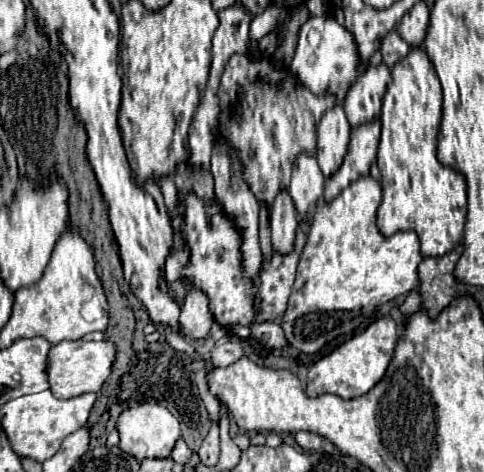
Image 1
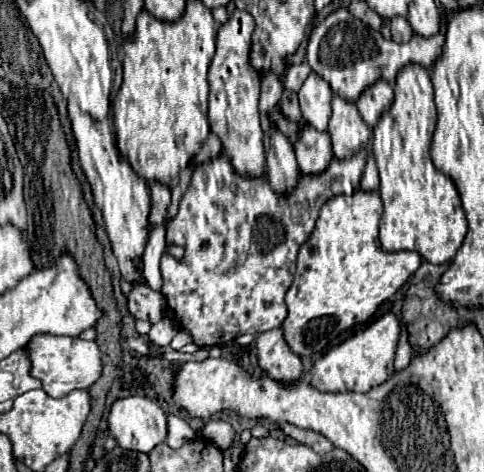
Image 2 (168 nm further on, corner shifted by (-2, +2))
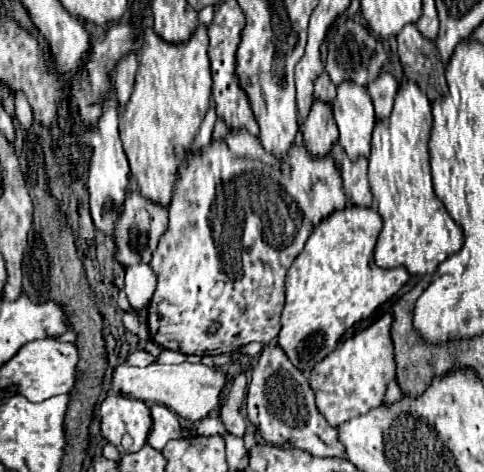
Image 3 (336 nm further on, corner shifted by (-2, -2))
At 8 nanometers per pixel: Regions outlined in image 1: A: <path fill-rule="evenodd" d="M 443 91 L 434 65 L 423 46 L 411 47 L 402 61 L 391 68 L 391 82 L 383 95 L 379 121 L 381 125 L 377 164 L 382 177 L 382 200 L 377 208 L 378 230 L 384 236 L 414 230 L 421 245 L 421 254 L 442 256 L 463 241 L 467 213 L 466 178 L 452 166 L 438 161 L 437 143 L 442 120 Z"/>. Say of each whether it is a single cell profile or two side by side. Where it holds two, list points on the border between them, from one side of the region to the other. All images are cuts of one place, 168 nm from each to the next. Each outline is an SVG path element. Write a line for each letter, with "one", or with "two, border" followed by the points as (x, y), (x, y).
A: one

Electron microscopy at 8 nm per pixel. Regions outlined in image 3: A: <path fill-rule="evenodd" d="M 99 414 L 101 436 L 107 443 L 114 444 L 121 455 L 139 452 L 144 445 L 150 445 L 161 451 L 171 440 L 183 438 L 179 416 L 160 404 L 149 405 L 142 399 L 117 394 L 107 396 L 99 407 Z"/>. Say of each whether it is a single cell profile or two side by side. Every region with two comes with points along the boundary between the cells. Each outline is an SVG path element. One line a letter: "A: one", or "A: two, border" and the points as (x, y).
A: two, border (149, 405), (152, 423), (147, 435), (147, 444)

